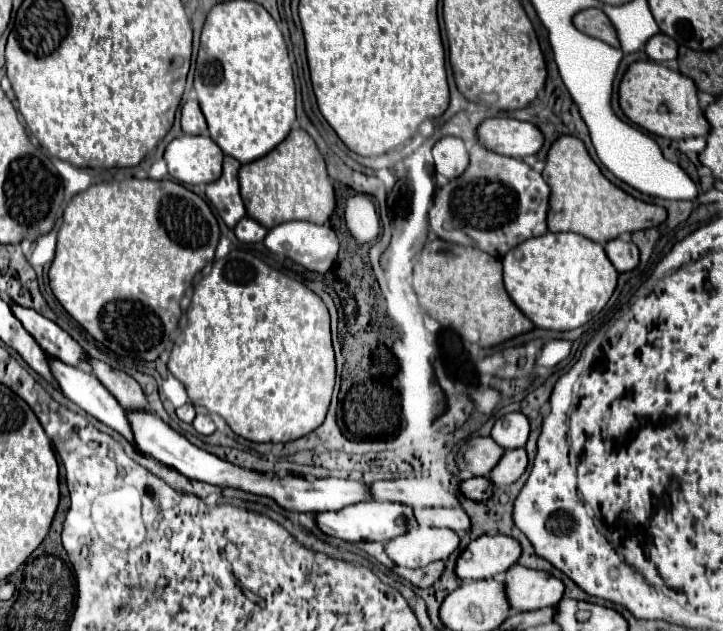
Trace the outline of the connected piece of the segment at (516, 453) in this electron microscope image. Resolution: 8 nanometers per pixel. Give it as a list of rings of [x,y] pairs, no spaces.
[[[508,449],[504,453],[504,457],[500,459],[500,463],[496,465],[496,469],[490,473],[490,481],[500,487],[500,485],[510,485],[514,483],[528,467],[528,455],[526,449]]]

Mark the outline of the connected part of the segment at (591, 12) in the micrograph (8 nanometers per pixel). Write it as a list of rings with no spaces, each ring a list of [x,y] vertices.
[[[584,9],[584,11],[580,11],[574,17],[574,25],[576,25],[576,29],[580,29],[582,33],[586,33],[590,37],[596,37],[596,39],[600,39],[600,41],[604,41],[612,47],[620,47],[616,29],[614,29],[614,25],[610,23],[608,15],[602,9]]]

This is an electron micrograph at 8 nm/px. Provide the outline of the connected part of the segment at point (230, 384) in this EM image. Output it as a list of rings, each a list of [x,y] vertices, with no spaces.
[[[234,249],[224,259],[216,261],[212,265],[212,271],[206,277],[202,277],[200,283],[196,285],[194,295],[192,295],[192,305],[188,311],[188,325],[174,341],[168,369],[186,387],[190,403],[202,405],[208,411],[218,413],[236,435],[240,435],[248,441],[254,441],[254,443],[288,443],[288,441],[300,439],[324,423],[328,407],[330,407],[334,383],[336,383],[336,357],[334,357],[334,347],[332,347],[332,337],[330,337],[328,309],[326,309],[324,301],[314,291],[310,291],[304,283],[300,283],[300,280],[268,267],[264,261],[260,261],[258,257],[254,257],[248,251]]]

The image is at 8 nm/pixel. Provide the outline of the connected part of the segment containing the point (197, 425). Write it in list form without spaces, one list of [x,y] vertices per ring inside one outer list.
[[[196,415],[194,419],[194,429],[200,433],[200,435],[212,435],[216,431],[214,427],[214,421],[208,417],[208,415]]]

